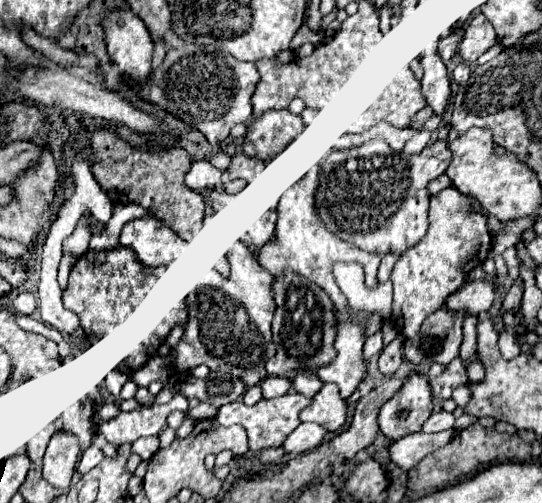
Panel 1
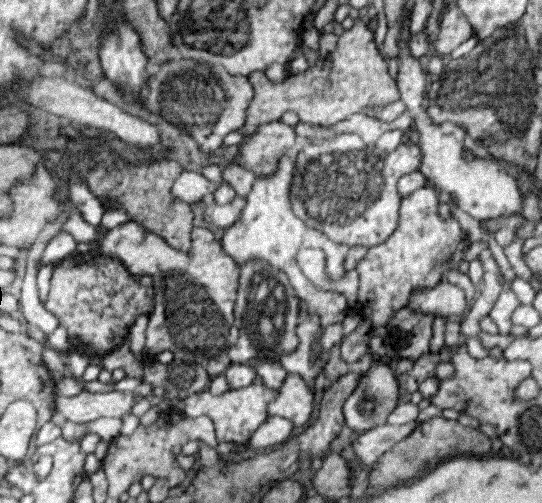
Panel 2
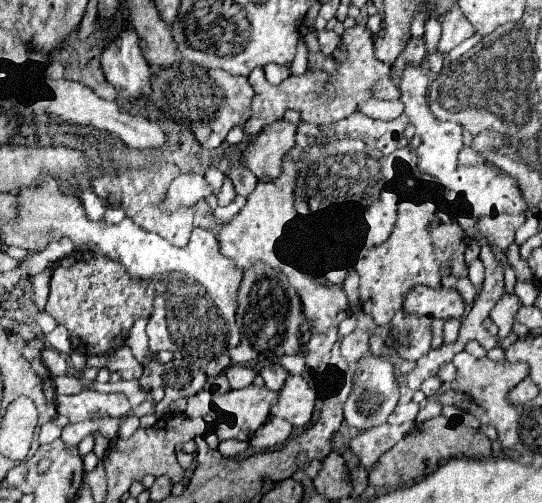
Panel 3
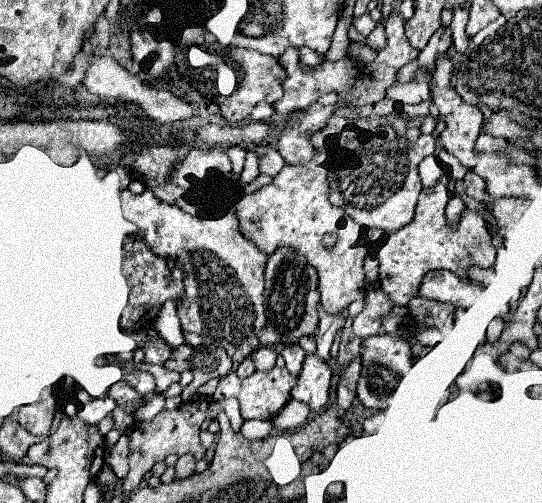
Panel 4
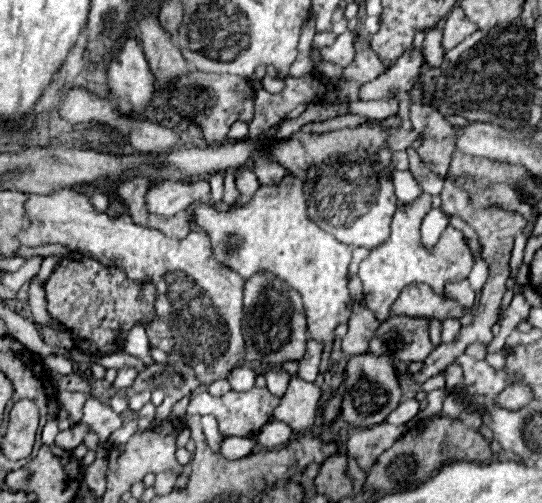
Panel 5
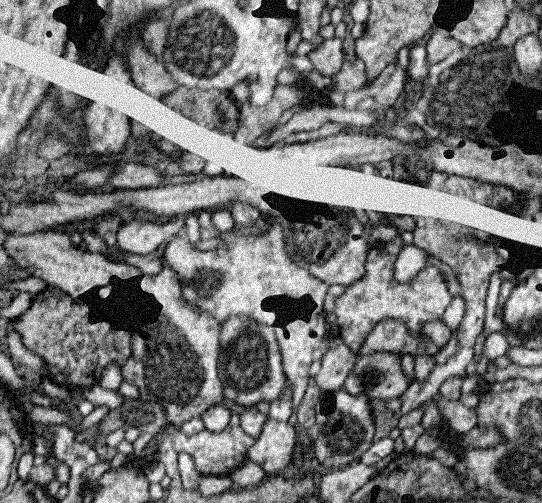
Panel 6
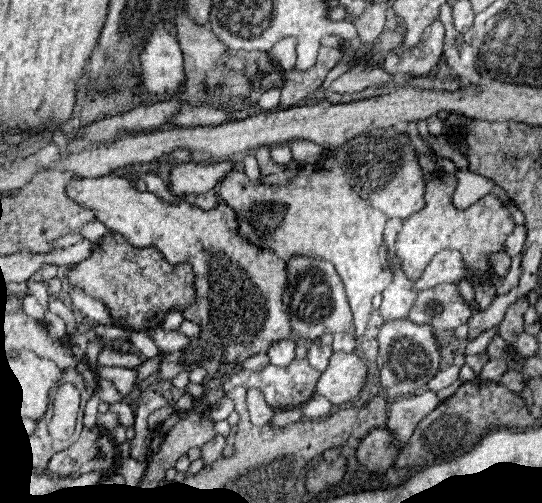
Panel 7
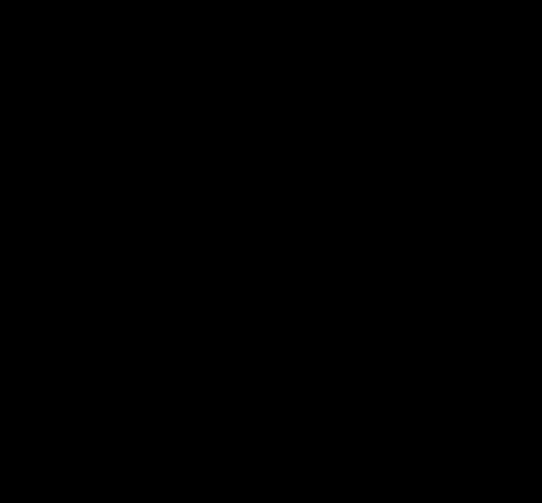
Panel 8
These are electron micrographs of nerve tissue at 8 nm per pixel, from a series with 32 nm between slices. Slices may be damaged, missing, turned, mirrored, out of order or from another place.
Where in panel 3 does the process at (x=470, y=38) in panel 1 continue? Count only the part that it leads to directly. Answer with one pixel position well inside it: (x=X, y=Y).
(x=456, y=28)

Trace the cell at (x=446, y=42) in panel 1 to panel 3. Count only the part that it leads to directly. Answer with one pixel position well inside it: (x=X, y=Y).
(x=414, y=53)

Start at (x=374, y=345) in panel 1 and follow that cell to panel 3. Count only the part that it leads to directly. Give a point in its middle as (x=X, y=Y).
(x=321, y=345)

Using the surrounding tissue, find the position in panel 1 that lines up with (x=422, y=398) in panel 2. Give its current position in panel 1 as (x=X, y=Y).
(x=458, y=404)

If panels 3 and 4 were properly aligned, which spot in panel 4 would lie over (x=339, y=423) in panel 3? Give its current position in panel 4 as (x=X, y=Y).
(x=353, y=404)

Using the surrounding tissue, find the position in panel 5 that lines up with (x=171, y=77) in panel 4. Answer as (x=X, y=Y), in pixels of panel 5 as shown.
(x=149, y=104)

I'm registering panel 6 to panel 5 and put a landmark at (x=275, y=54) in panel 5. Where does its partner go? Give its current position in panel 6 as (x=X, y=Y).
(x=260, y=63)

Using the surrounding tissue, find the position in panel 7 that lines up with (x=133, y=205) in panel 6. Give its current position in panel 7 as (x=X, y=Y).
(x=189, y=143)

